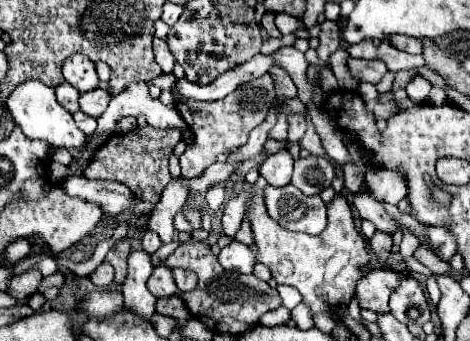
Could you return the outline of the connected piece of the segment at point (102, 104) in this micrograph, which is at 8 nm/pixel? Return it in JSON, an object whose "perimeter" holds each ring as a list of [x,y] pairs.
{"perimeter":[[[92,89],[92,91],[80,95],[80,109],[90,117],[102,115],[106,111],[108,103],[110,103],[110,95],[104,89]]]}

